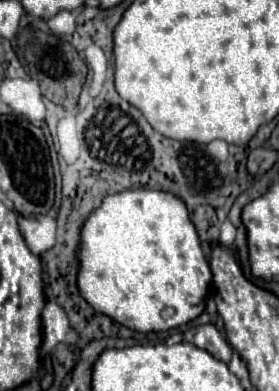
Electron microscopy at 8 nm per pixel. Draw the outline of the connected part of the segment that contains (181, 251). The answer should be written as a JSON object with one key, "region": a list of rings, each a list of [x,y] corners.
{"region":[[[134,189],[108,195],[82,229],[82,245],[78,257],[78,289],[82,297],[96,311],[112,317],[124,327],[136,331],[168,331],[190,323],[206,309],[212,271],[202,253],[198,233],[188,219],[186,205],[170,193]]]}

